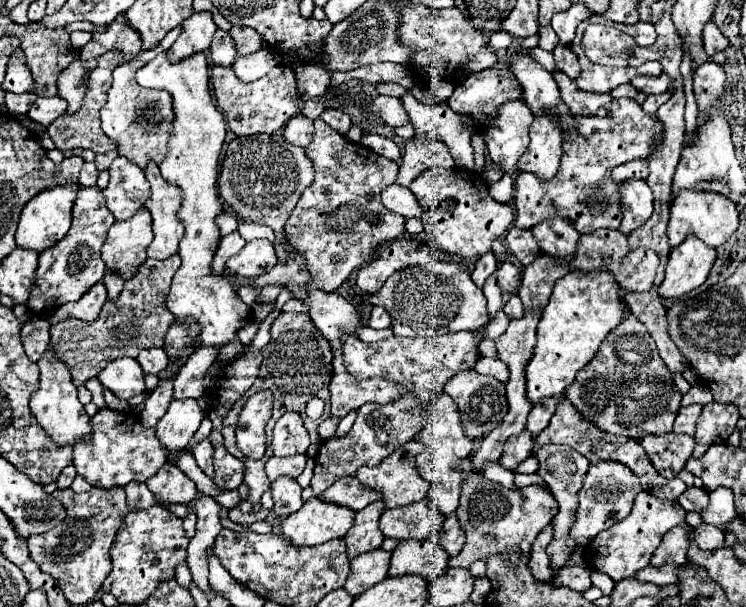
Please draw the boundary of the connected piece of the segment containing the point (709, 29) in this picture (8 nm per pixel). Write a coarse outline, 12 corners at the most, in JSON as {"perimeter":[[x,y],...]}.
{"perimeter":[[712,21],[704,27],[702,43],[708,57],[724,51],[728,39]]}

